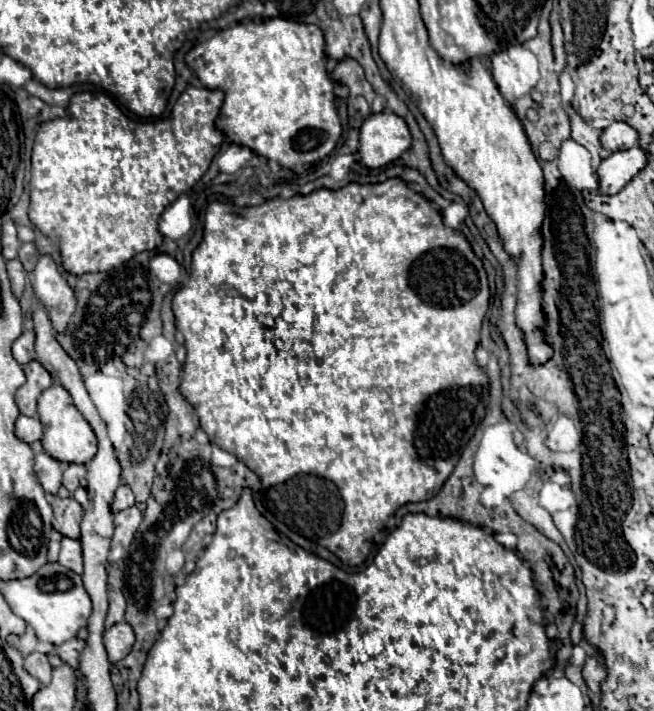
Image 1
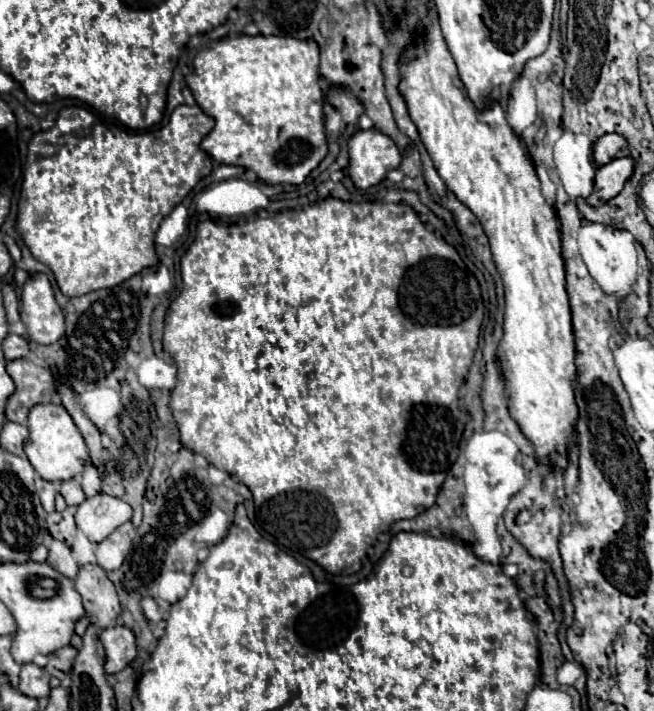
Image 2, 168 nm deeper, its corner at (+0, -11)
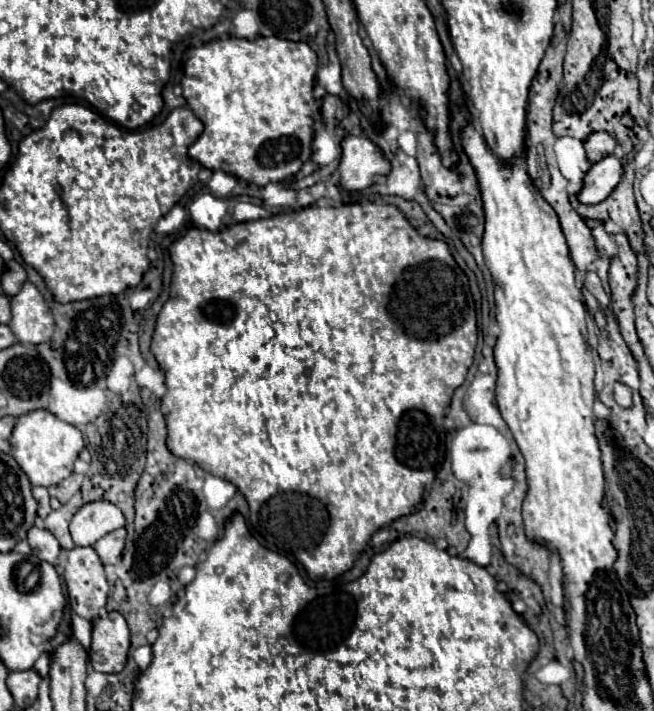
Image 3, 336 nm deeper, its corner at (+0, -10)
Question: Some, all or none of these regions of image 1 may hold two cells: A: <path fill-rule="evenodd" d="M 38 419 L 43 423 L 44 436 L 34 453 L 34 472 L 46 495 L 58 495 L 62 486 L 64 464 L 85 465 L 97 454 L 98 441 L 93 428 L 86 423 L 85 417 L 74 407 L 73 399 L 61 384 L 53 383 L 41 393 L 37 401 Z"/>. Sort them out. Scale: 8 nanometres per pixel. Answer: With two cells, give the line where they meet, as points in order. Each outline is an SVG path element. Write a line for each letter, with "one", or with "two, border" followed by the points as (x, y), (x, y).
A: two, border (40, 446), (52, 455), (63, 464)

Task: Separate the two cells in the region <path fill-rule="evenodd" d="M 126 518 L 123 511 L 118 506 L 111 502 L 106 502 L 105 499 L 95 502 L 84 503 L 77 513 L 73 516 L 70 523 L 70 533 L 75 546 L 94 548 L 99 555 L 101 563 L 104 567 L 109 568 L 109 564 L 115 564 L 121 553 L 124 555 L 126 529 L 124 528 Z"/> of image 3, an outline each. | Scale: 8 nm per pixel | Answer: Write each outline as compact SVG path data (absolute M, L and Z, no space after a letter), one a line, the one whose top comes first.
M105 499L84 503L73 516L70 533L75 546L93 547L93 544L117 528L125 526L123 511Z
M124 527L117 528L117 530L109 532L109 534L106 534L106 536L103 536L103 538L93 544L92 548L99 555L104 567L109 568L109 564L115 564L121 558L121 553L125 554L126 534Z

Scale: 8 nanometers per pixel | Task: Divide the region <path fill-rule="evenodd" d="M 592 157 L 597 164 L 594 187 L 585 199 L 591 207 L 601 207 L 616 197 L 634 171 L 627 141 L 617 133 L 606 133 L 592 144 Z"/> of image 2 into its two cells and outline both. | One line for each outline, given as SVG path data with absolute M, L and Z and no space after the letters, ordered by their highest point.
M606 133L592 144L592 157L597 166L628 156L630 156L629 145L622 135L617 133Z
M630 156L613 159L606 165L597 166L593 192L585 201L591 207L601 207L623 190L633 171L634 161Z

